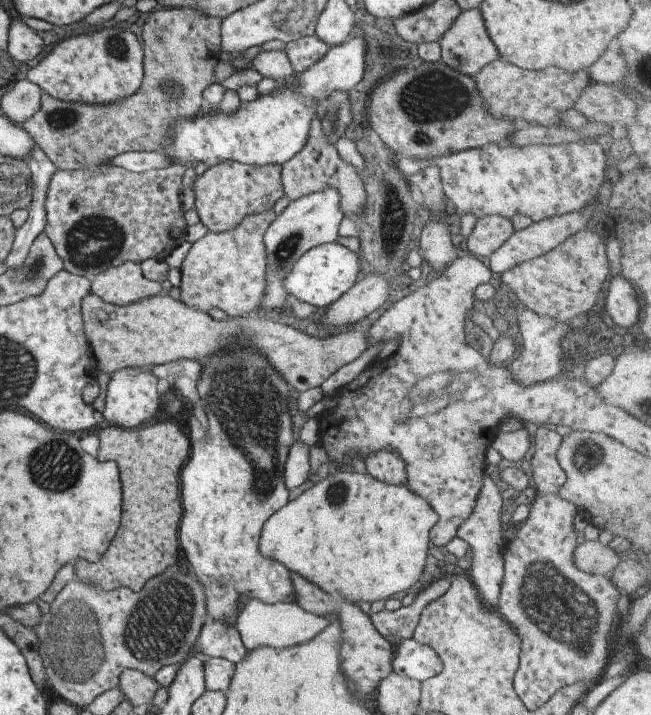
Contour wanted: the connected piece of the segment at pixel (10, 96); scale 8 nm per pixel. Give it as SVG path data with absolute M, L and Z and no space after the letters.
M27 78L20 80L2 96L1 109L11 121L22 125L40 108L42 94L40 86Z

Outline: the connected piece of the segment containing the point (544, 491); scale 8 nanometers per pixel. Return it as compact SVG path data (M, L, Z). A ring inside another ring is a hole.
M539 425L535 435L532 478L534 489L542 495L558 495L567 481L567 476L558 464L556 452L560 448L563 436L554 427Z

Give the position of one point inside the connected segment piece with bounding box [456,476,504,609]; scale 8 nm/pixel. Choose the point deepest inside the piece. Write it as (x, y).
(482, 531)

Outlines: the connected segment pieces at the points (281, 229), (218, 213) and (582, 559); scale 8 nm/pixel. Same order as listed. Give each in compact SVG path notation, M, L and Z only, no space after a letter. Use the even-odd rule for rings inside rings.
M326 188L314 194L306 194L288 204L264 234L266 294L260 302L260 308L280 311L288 306L291 297L284 288L284 280L290 274L292 266L302 254L306 254L307 250L326 243L336 243L339 235L338 228L344 218L344 212L340 208L340 194L336 188Z
M226 160L208 168L194 180L194 210L210 232L220 234L234 230L241 220L252 214L270 212L284 194L282 165L250 166L238 160Z
M584 541L574 550L574 564L586 574L609 576L623 557L624 555L619 555L616 550L600 541Z

